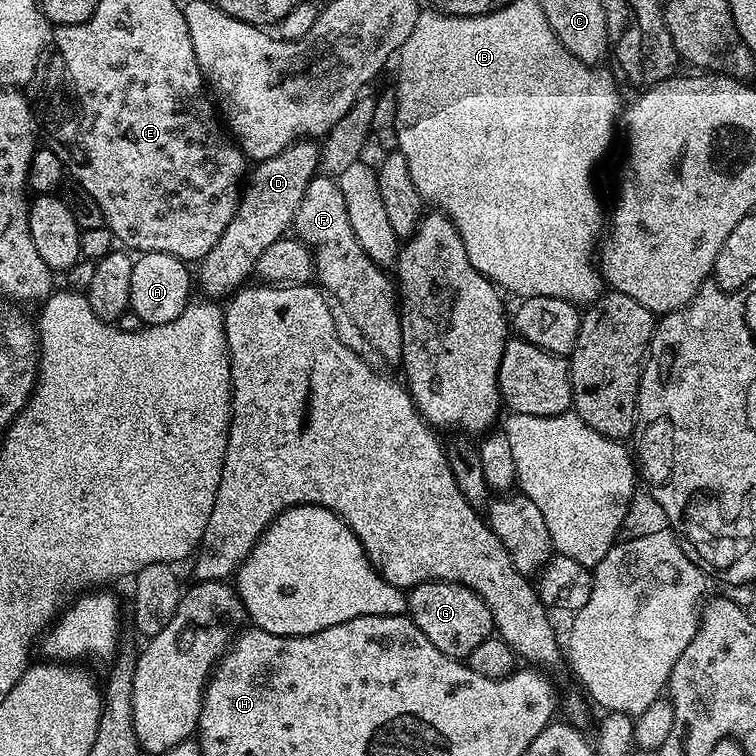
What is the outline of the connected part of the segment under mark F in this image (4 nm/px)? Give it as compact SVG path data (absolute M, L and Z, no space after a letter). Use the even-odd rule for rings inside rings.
M323 174L312 177L296 211L294 232L312 251L316 263L315 279L319 287L334 300L336 296L335 303L340 303L352 315L353 322L360 327L369 346L382 359L399 361L403 336L400 329L397 285L393 277L385 269L370 262L362 246L358 246L358 238L354 238L354 229L350 226L350 218L346 218L346 198L342 198L339 183L333 177L332 180Z

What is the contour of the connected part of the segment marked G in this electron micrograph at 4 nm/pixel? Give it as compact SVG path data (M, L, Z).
M430 580L427 584L416 585L407 593L407 597L408 612L410 618L418 626L418 630L422 630L422 634L426 634L426 638L430 638L430 642L434 642L434 646L438 646L438 650L442 650L442 654L451 656L453 660L463 661L474 650L474 646L480 645L487 636L493 635L492 615L486 602L464 584Z

